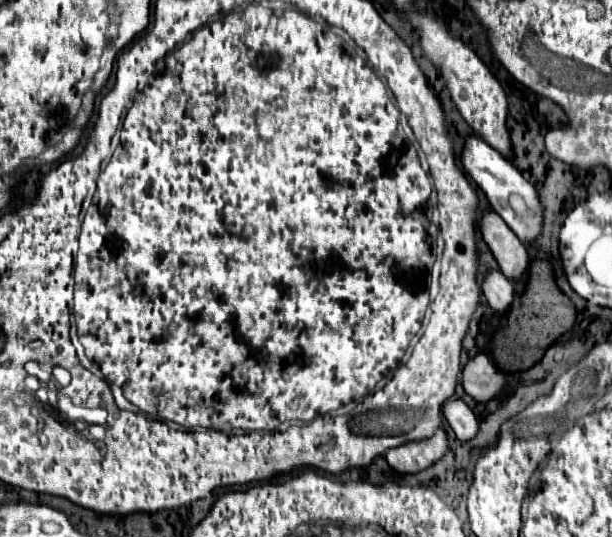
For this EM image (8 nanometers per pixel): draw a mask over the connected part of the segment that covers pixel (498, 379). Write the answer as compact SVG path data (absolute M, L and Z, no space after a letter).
M478 354L464 366L462 386L476 402L488 402L502 396L506 384L506 376L498 372L488 354Z

